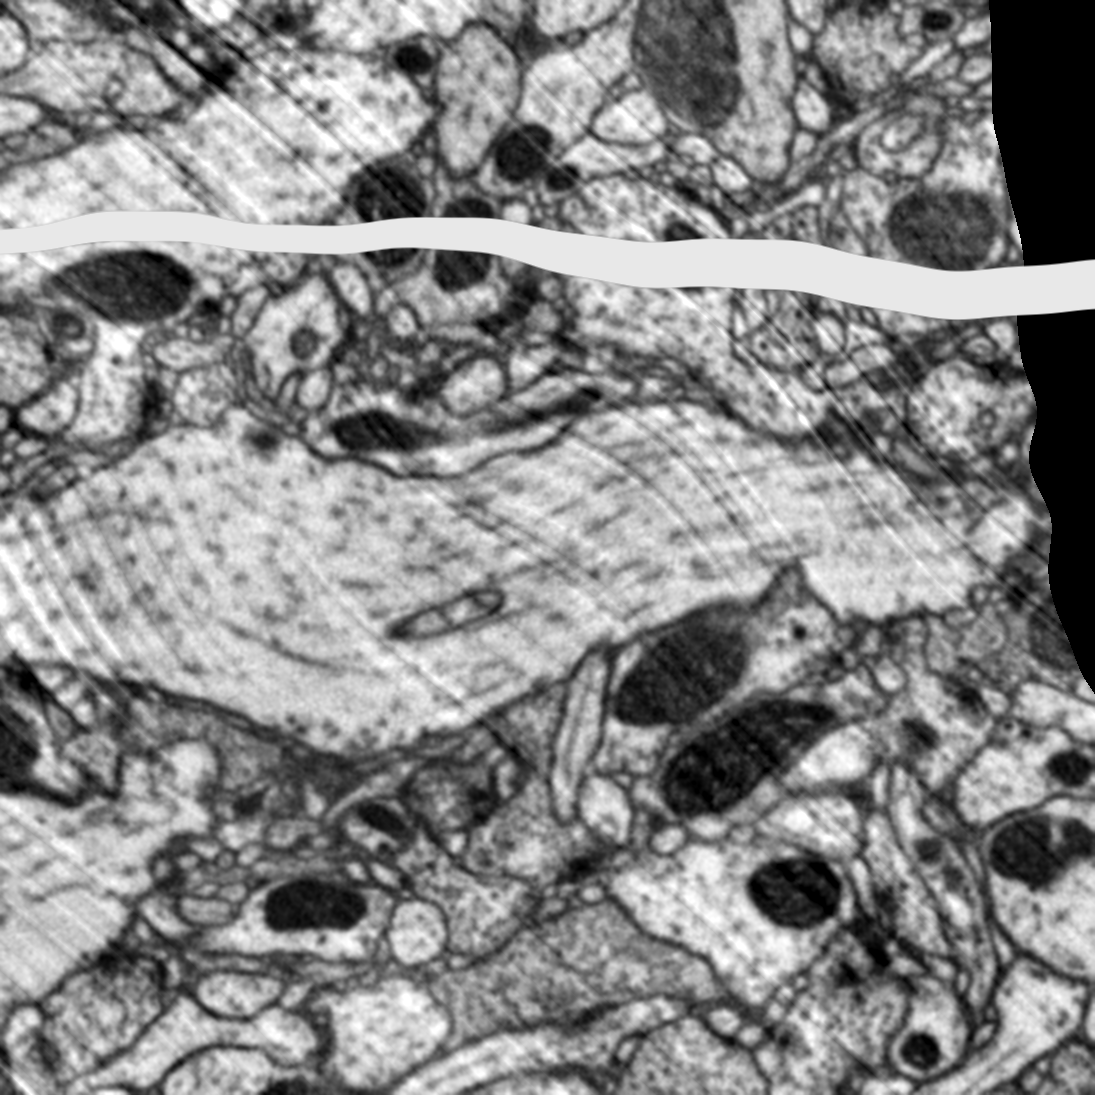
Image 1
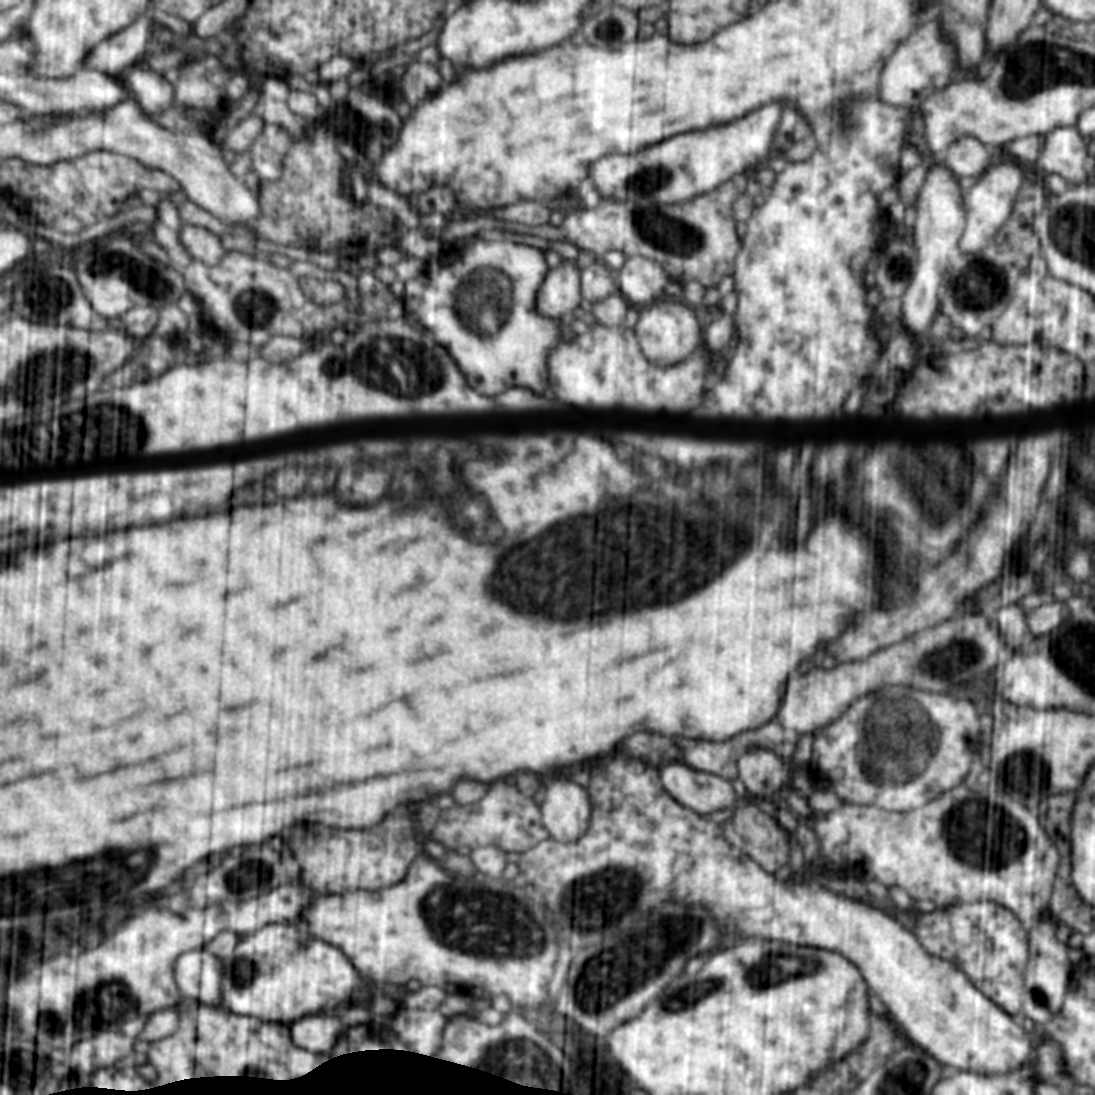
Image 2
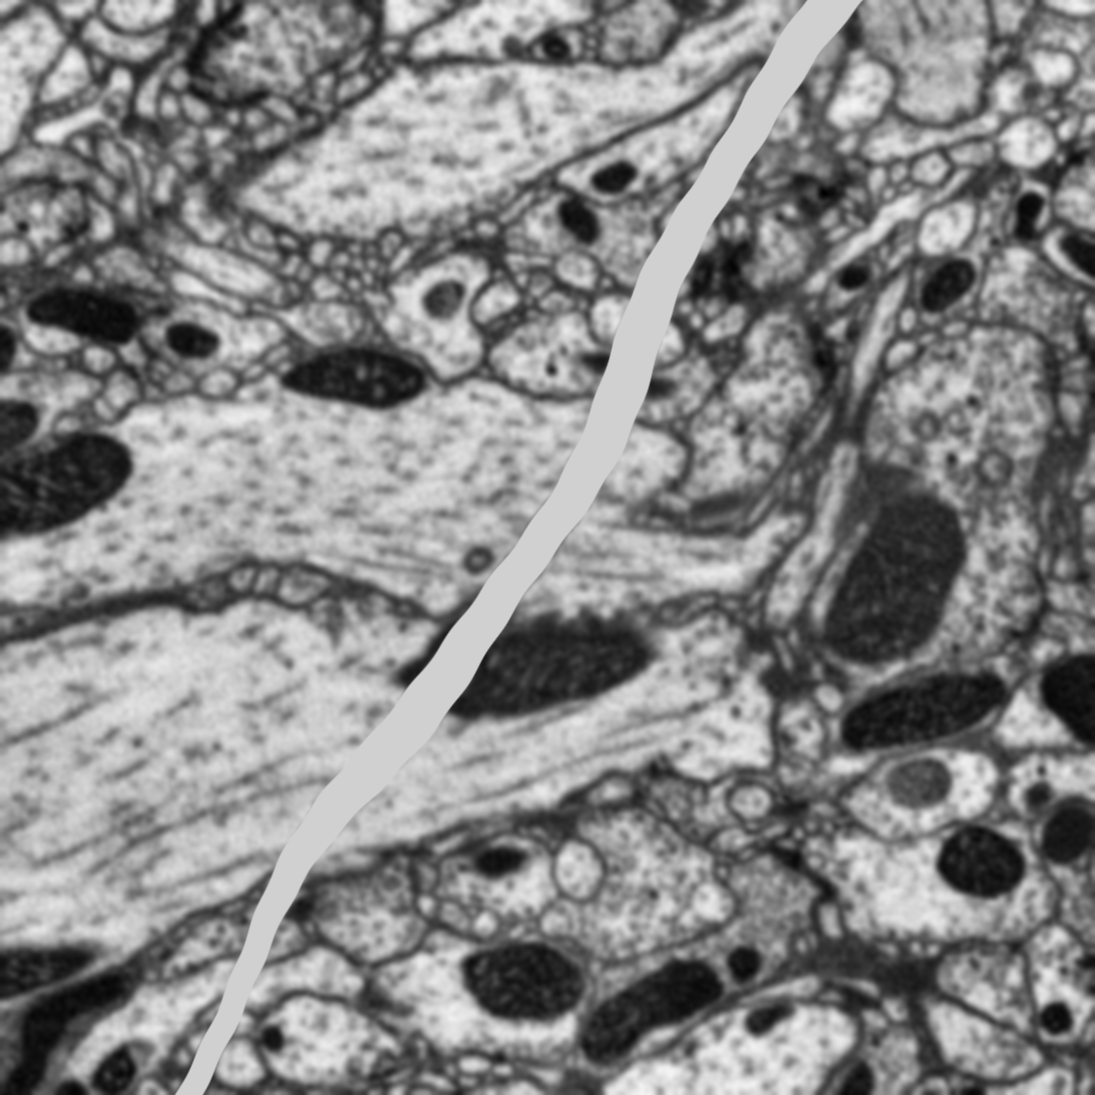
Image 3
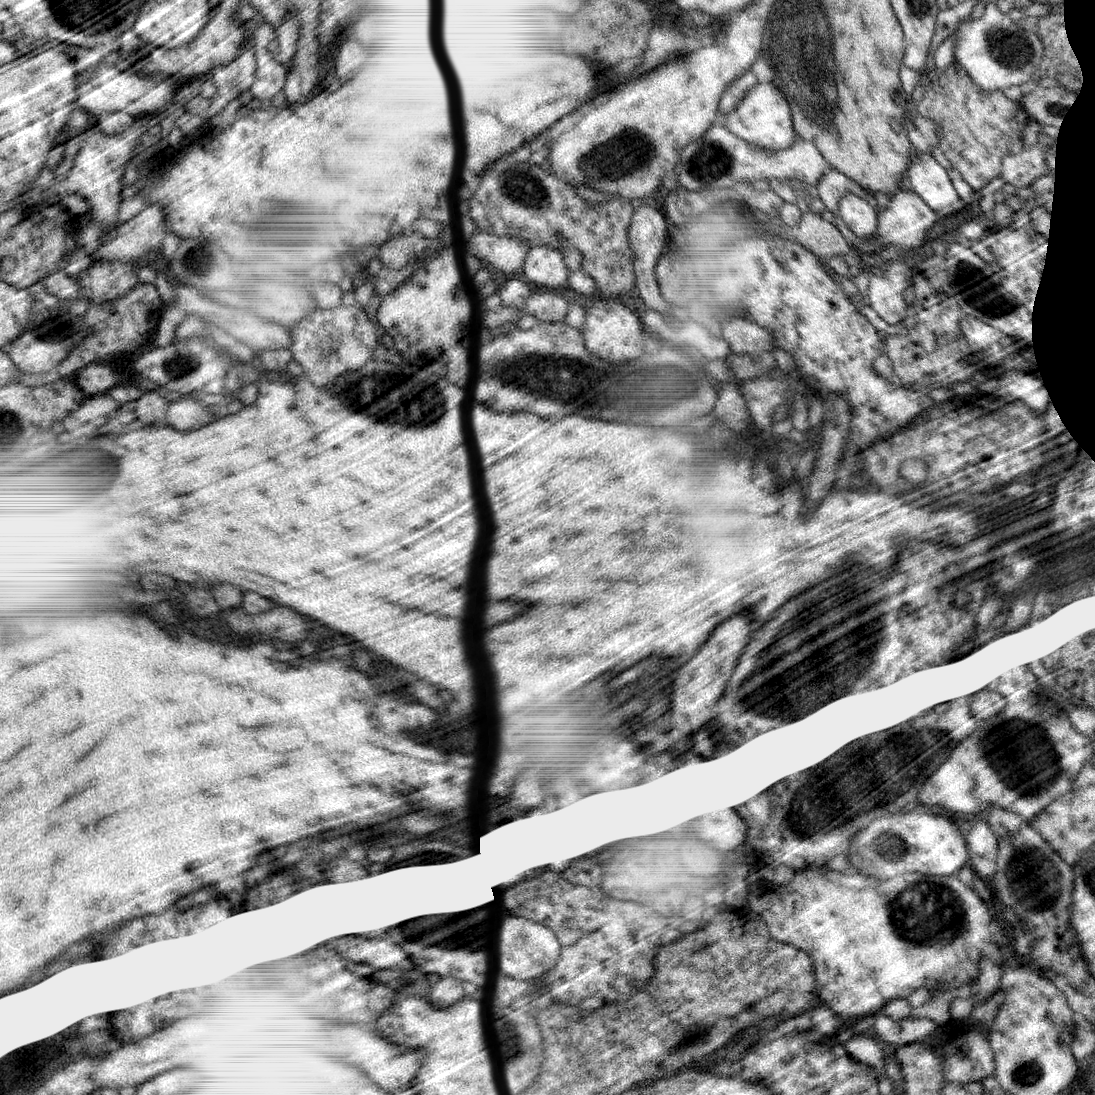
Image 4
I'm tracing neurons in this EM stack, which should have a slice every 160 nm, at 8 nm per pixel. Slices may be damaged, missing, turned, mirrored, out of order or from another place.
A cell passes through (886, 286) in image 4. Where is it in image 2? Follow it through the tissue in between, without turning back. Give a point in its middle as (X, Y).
(986, 207)

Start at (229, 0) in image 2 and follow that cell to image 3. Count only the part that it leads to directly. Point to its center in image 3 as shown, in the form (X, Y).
(115, 103)

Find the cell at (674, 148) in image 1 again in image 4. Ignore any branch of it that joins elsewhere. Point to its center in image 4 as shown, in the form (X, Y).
(835, 184)

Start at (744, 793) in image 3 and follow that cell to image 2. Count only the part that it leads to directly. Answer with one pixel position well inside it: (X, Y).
(765, 775)

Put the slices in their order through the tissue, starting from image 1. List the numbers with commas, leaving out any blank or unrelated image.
1, 4, 3, 2

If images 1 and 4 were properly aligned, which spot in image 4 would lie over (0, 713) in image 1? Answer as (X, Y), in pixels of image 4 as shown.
(135, 598)

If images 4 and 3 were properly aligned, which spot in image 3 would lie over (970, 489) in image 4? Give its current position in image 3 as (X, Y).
(985, 436)

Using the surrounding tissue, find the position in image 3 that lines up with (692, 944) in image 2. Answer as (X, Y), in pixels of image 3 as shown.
(711, 992)

